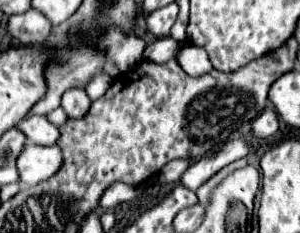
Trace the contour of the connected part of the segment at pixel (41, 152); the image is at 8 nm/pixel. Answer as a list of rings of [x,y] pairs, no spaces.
[[[27,143],[17,161],[21,183],[25,185],[37,185],[41,181],[47,181],[61,169],[61,165],[63,165],[63,155],[57,145],[43,147]]]

